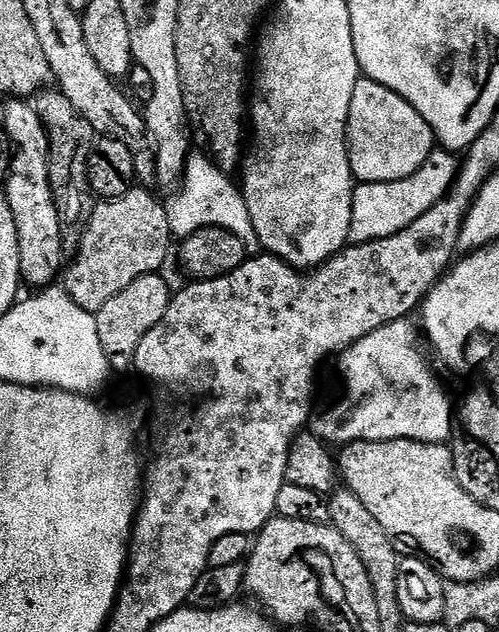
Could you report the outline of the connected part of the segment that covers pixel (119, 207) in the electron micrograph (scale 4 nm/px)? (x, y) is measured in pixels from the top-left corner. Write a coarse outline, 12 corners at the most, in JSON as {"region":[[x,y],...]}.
{"region":[[135,186],[95,203],[64,272],[97,314],[161,269],[166,204]]}

